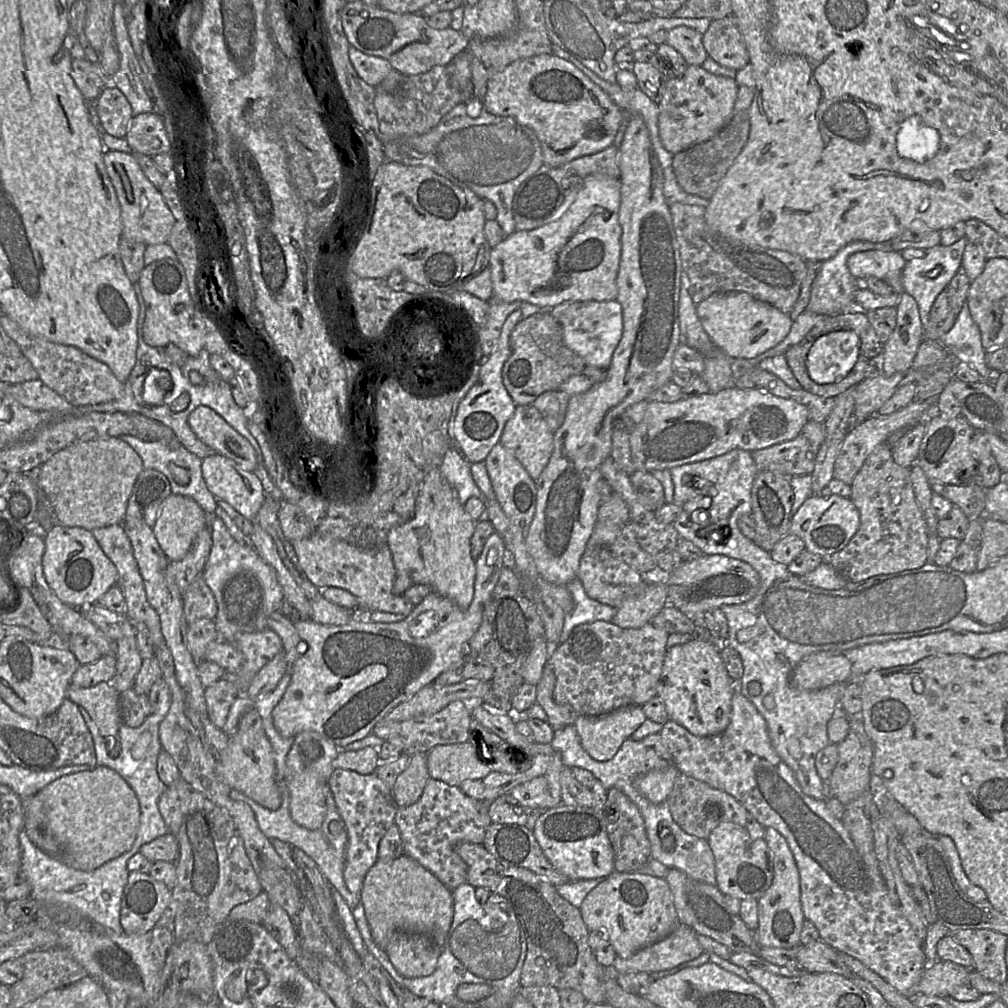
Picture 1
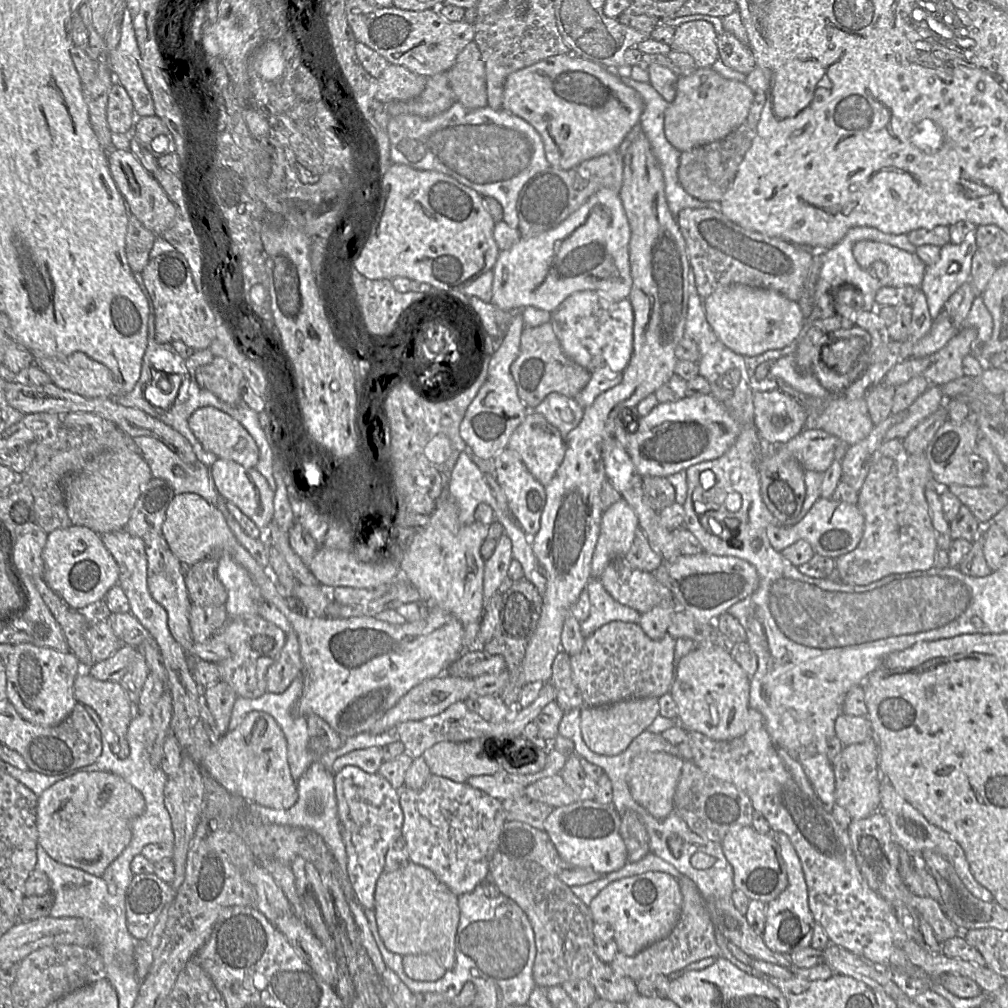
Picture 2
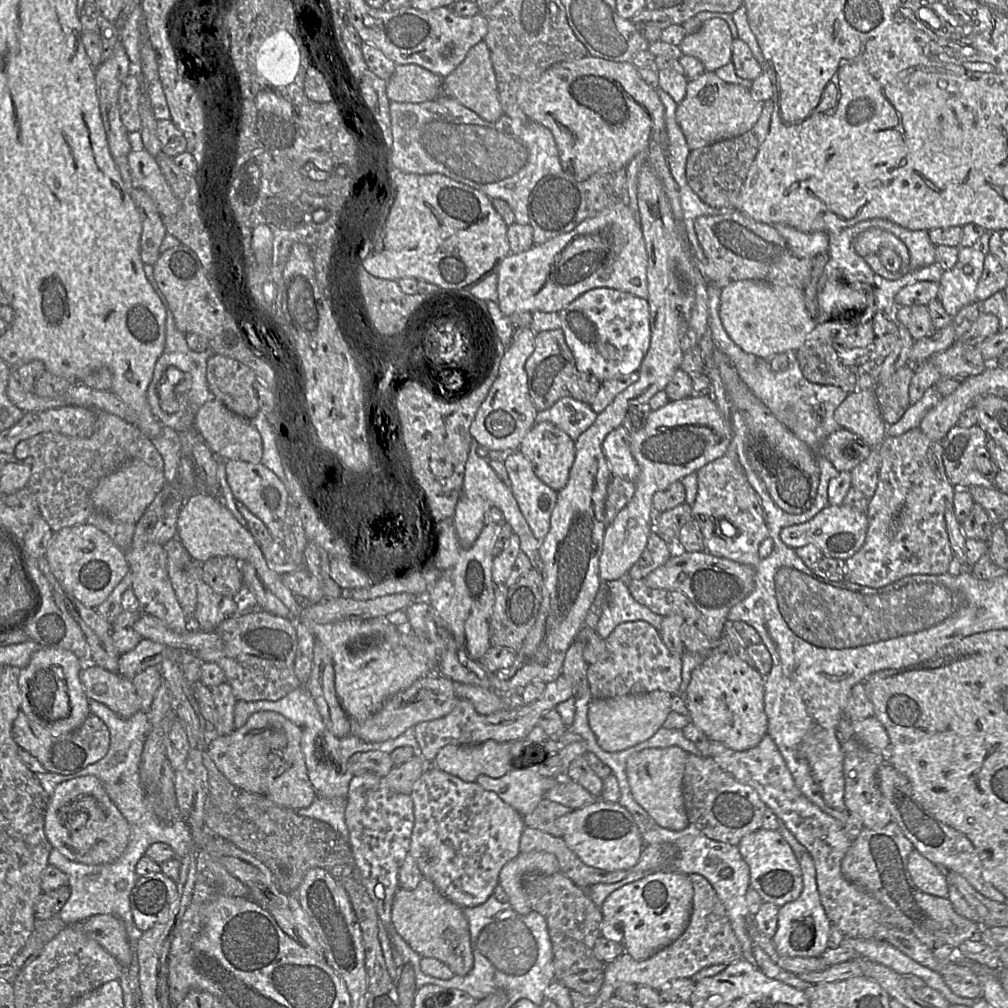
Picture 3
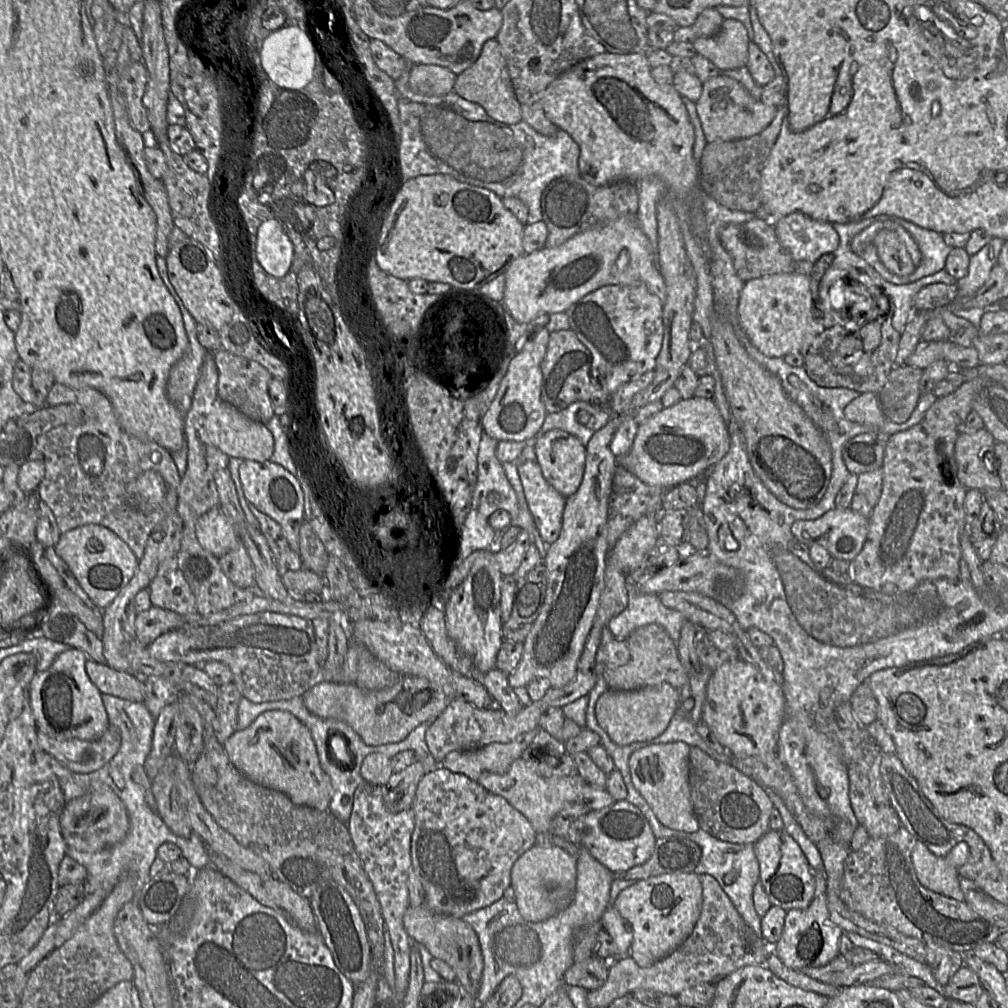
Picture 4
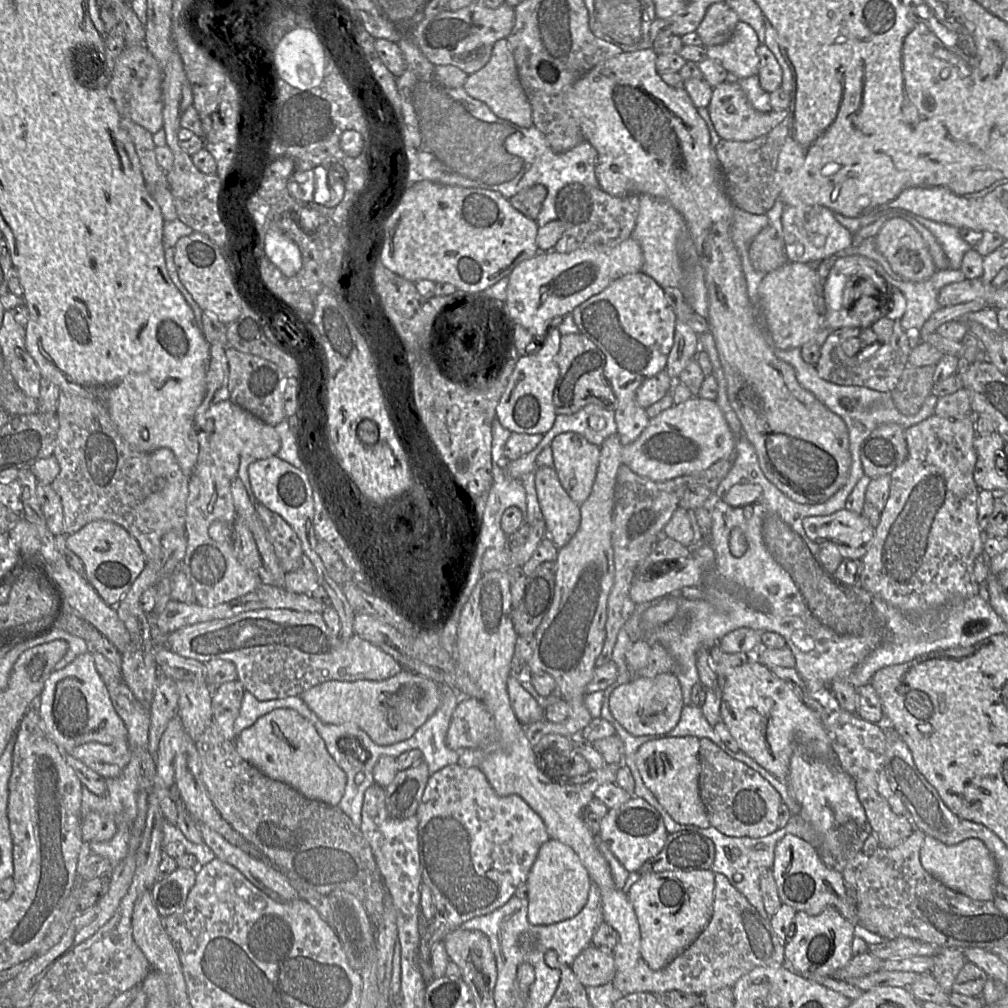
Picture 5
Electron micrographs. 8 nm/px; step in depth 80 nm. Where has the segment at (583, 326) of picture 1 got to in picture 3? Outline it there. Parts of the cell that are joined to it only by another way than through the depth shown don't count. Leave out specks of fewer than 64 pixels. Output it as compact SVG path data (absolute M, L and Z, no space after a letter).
M595 288L577 297L560 310L558 315L565 342L580 371L595 376L601 382L638 371L651 341L650 308L647 299L612 288Z

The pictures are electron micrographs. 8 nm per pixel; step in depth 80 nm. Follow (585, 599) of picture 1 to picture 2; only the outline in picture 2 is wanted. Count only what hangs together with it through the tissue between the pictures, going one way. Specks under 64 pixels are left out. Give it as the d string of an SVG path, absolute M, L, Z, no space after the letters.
M596 578L588 582L585 591L590 601L590 612L586 620L580 624L584 636L587 637L612 621L639 623L641 613L617 602Z

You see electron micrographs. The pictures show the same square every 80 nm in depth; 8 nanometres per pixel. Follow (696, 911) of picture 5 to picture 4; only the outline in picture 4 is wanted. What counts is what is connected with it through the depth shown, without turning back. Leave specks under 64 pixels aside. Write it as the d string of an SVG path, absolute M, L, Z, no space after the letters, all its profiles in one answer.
M674 872L636 881L611 903L629 924L633 941L629 955L641 967L666 957L693 931L702 908L702 884L696 872Z

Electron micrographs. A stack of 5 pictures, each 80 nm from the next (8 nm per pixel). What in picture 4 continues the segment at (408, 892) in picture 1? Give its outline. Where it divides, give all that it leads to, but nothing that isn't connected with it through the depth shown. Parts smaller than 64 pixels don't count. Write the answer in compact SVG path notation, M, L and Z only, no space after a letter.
M425 904L410 905L403 916L403 924L412 941L423 945L433 957L439 958L451 966L456 973L458 983L476 999L483 972L483 955L474 929L462 918L434 913Z

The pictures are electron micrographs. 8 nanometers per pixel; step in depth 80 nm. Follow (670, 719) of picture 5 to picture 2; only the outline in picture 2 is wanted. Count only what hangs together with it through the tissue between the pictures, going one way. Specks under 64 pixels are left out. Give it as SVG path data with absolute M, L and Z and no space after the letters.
M656 697L627 699L607 706L584 707L581 711L582 738L591 751L599 755L616 756L647 730L659 716L659 700Z

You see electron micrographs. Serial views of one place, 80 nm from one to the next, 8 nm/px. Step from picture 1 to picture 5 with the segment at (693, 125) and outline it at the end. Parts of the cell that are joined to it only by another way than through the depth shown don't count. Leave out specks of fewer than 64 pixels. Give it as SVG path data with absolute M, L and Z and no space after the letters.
M727 80L713 88L712 97L706 109L717 135L723 140L730 141L751 141L765 135L776 127L787 114L787 111L782 110L771 110L766 113L755 110L739 84Z

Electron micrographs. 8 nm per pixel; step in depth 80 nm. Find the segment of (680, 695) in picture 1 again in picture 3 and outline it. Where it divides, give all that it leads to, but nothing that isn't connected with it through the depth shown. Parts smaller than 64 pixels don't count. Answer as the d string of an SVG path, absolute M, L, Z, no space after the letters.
M720 653L704 657L702 663L693 670L687 688L681 693L691 723L709 739L730 749L744 751L755 747L768 734L768 718L764 707L765 677L753 664L735 654Z

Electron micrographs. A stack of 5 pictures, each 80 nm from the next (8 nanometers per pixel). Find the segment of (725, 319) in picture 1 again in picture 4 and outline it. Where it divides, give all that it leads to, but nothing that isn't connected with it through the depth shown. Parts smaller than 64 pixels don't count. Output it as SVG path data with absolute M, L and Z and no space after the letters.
M780 273L746 281L739 295L737 319L752 345L766 357L799 351L822 329L813 313L810 275Z

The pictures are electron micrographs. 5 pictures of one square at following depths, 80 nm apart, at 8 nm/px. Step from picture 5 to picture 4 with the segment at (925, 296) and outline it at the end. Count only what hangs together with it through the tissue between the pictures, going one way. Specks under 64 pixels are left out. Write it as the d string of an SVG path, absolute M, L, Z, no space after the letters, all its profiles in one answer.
M942 269L906 284L893 284L880 277L880 279L875 279L875 281L869 281L870 284L865 286L865 289L871 292L874 284L874 293L876 295L880 293L888 299L893 312L892 325L898 332L902 333L907 322L916 312L913 306L913 299L921 289L930 284L955 284L955 282L955 278L945 269Z

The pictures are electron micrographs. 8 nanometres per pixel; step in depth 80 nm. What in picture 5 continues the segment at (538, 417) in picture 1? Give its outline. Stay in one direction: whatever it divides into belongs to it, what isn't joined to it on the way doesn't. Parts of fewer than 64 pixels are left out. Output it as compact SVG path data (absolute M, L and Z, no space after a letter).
M575 432L561 433L549 448L553 469L572 501L581 505L590 495L599 464L600 448Z

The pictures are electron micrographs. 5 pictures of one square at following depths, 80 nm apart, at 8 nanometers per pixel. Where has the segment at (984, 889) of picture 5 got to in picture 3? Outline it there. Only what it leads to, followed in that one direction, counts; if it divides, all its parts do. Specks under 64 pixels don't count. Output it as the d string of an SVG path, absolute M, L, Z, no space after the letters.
M913 849L908 856L908 871L916 886L923 892L947 898L948 884L945 871Z

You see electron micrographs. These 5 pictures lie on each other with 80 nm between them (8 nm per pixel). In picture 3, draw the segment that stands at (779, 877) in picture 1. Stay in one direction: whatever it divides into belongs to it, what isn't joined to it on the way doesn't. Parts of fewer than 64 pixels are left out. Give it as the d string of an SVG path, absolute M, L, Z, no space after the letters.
M781 823L779 832L792 847L801 867L803 889L799 898L779 908L777 930L771 941L775 950L781 956L817 958L829 948L829 937L832 930L821 904L816 884L816 871L813 860L807 849L801 845L795 836Z

